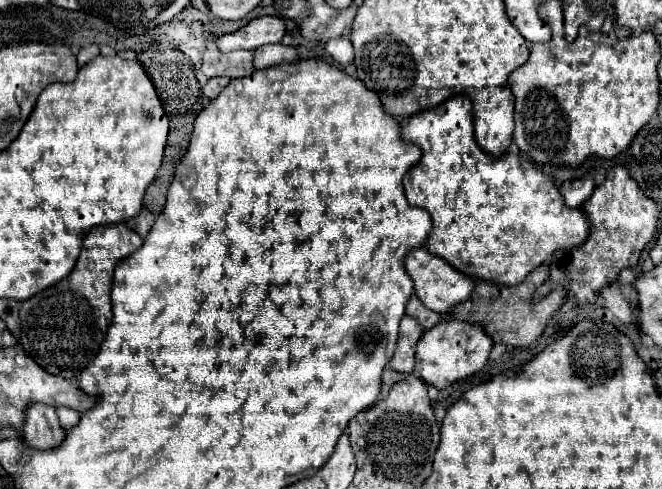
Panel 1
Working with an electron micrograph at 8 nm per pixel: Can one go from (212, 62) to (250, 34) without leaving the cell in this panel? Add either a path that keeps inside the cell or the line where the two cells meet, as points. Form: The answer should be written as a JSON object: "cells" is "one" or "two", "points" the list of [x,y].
{"cells":"two","points":[[217,36],[216,46],[218,47],[218,50],[220,52],[230,53],[241,49],[252,51]]}

